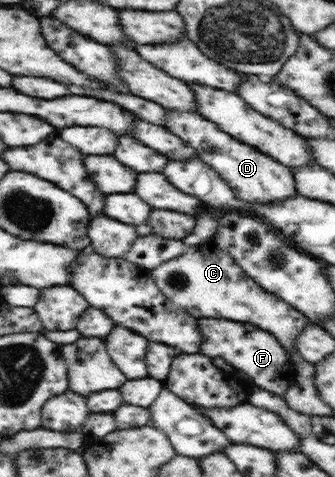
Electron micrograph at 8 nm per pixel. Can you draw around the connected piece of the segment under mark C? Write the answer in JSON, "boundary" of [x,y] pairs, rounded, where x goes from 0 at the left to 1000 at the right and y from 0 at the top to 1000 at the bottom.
{"boundary":[[[636,499],[594,516],[573,516],[540,541],[499,547],[451,572],[510,631],[534,635],[552,648],[570,648],[570,656],[582,656],[588,665],[672,665],[725,677],[755,673],[785,694],[821,704],[860,742],[887,738],[881,711],[887,702],[899,702],[910,681],[925,679],[919,665],[881,644],[869,644],[827,618],[788,610],[690,537],[687,526],[657,520]]]}

